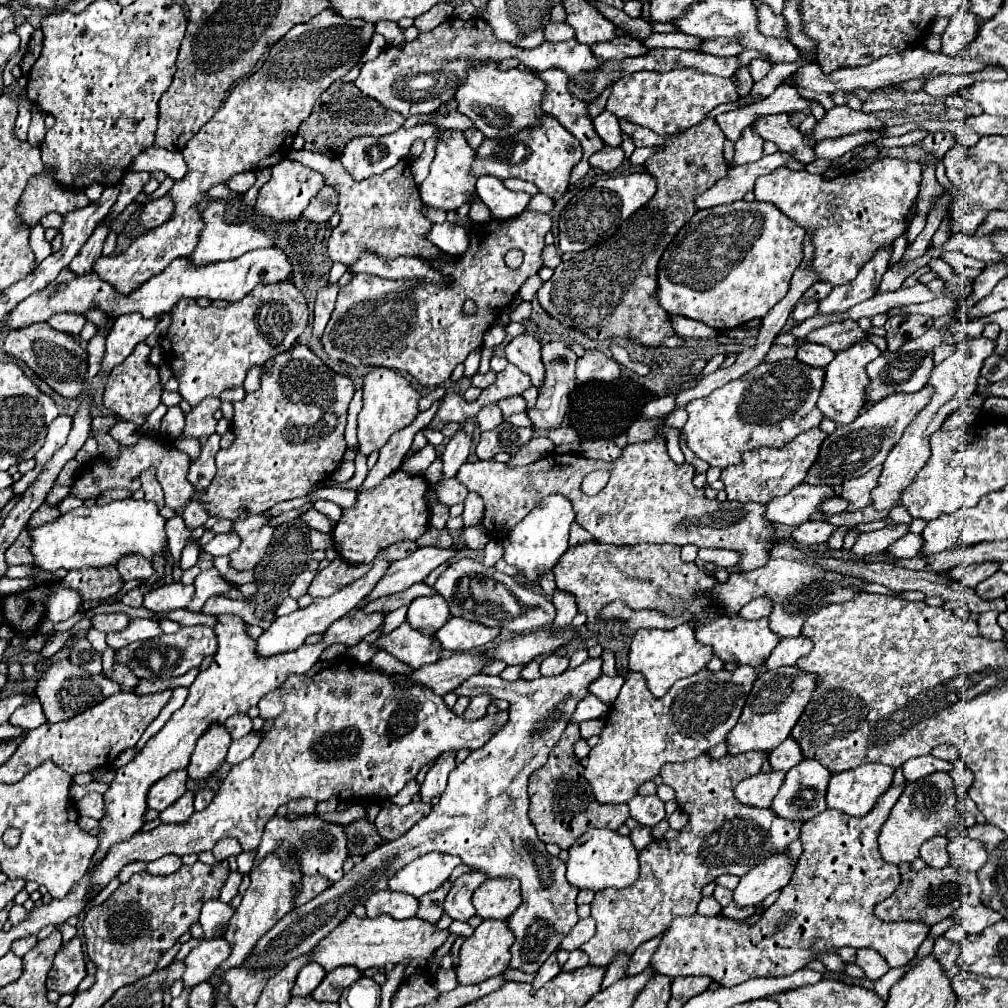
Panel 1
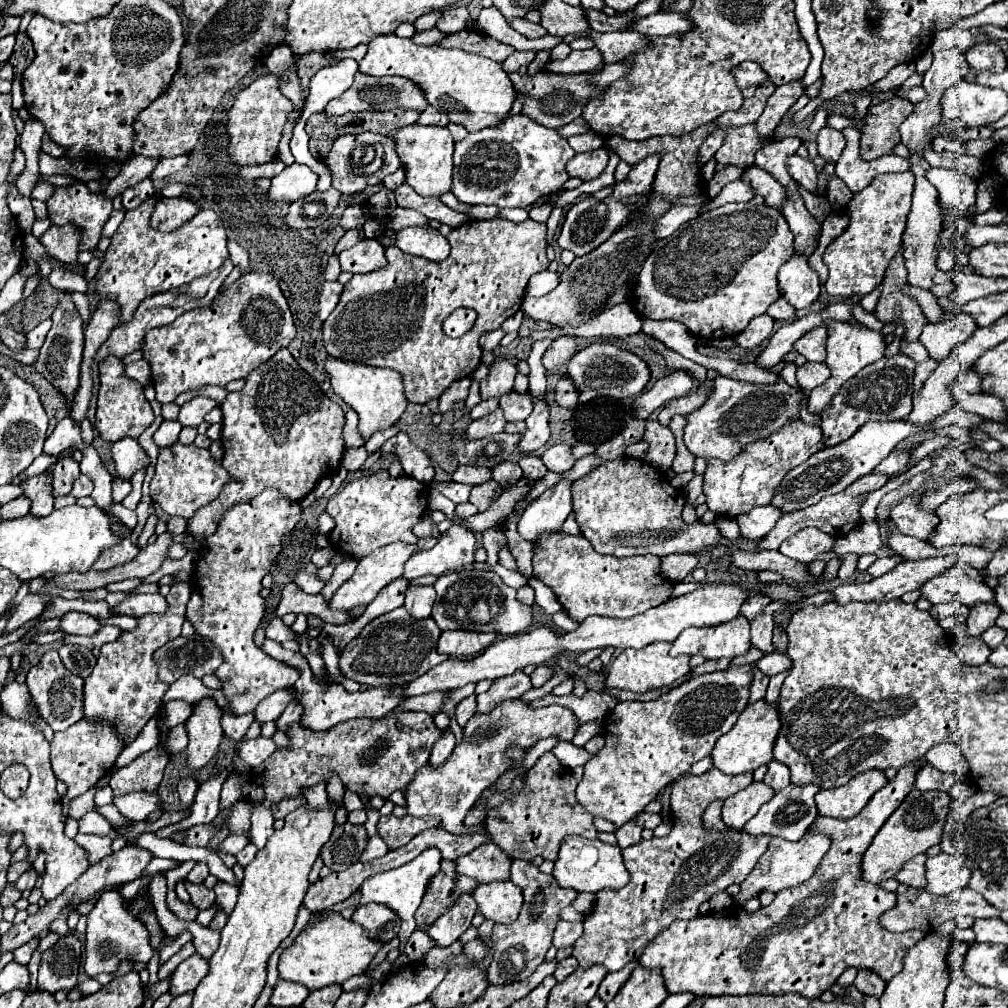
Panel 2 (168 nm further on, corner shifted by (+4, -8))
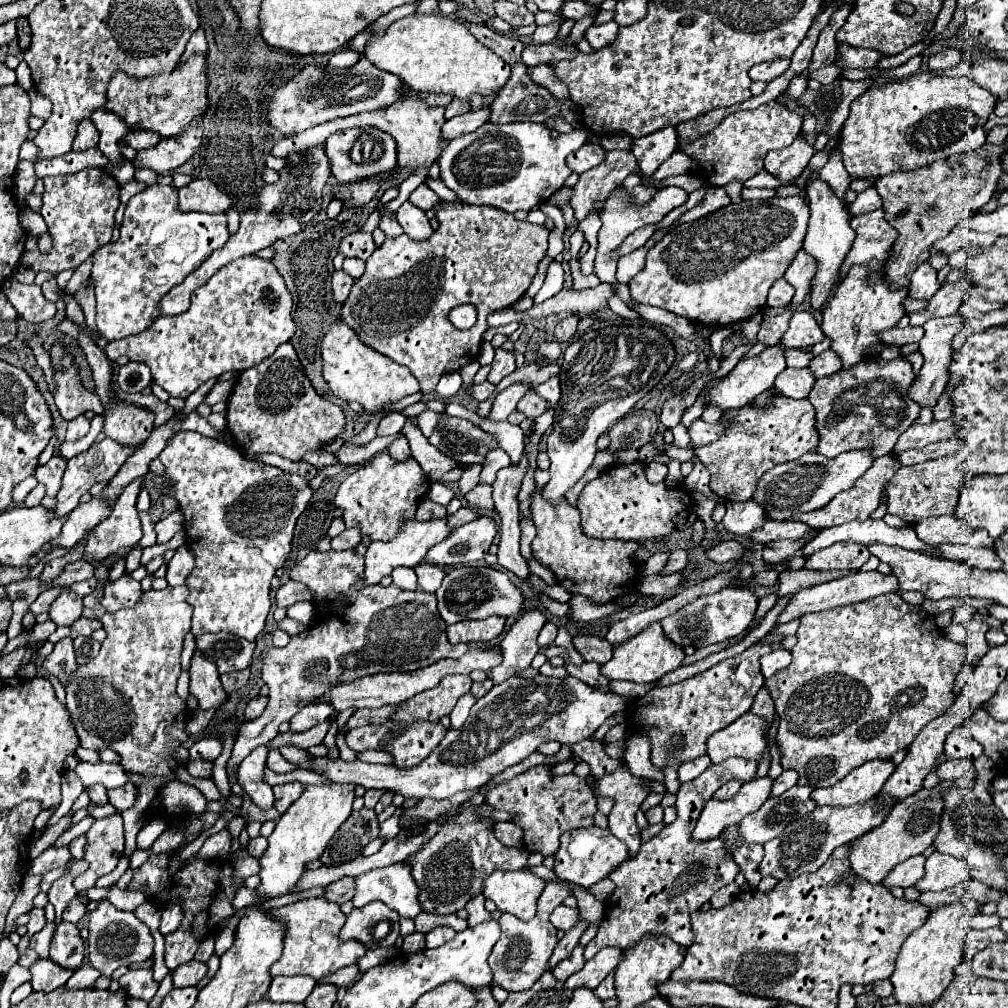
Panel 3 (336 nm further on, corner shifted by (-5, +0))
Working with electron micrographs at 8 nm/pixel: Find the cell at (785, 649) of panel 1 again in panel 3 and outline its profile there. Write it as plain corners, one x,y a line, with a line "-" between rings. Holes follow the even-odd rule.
785,649
771,651
771,653
767,653
767,655
761,657
761,673
765,677
771,677
779,669
785,669
789,663
791,663
791,651
785,651

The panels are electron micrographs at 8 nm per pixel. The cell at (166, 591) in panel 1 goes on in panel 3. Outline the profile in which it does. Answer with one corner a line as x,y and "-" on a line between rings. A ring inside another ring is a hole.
123,575
115,583
107,581
101,605
107,609
107,613
115,613
121,607
135,607
141,597
143,597
141,585
133,581
129,575

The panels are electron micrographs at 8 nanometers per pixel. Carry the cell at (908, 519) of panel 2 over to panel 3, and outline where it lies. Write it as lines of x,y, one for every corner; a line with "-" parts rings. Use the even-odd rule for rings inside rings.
953,515
921,519
919,523
915,523
915,531
919,539
929,545
963,543
971,547
993,547
993,539
985,531
971,531
971,527
965,527

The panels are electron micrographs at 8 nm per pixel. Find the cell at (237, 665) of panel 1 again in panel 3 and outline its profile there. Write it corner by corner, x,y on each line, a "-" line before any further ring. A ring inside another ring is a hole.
177,431
167,441
159,459
165,465
163,477
169,483
167,495
177,499
181,505
185,515
185,535
191,539
187,541
187,547
195,555
195,569
185,581
191,589
187,601
193,605
191,631
195,635
227,631
247,641
255,641
261,633
261,623
265,623
271,609
271,579
289,555
295,521
305,511
313,495
309,481
273,465
251,463
237,447
211,437
207,439
195,431

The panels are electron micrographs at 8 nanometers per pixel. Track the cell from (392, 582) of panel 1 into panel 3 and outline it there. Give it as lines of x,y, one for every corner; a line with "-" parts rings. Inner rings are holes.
479,517
451,531
447,539
431,547
425,555
427,563
439,567
459,567
481,561
497,535
493,517

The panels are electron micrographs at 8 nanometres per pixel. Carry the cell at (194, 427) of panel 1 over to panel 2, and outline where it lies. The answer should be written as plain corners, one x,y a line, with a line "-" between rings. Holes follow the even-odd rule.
194,397
192,401
188,401
186,405
180,407
178,421
180,421
184,427
188,427
188,425
198,427
198,425
204,421
204,415
206,415
210,409
214,409
214,407
218,407
218,403
216,403
214,399

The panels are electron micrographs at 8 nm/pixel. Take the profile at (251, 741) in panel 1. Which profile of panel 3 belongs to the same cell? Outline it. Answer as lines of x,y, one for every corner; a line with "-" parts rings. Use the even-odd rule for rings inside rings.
321,723
319,727
313,727
313,729
303,731
303,733
293,733
293,731
279,733
275,739
271,739
271,743
267,747
269,749
279,749
283,745
293,745
297,749
309,749
311,745
323,743
323,737
325,737
327,729
329,729
327,723

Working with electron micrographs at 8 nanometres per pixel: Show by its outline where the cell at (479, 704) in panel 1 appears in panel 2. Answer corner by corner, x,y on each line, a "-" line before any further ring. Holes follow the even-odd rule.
516,671
514,675
496,679
486,693
478,695
478,709
476,711
488,713
506,699
522,697
528,689
532,689
532,683
530,683
530,677
524,671

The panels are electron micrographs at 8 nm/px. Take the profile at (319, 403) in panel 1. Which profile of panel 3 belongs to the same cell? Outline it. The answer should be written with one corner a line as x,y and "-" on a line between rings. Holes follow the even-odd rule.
283,343
263,363
241,373
227,403
227,429
235,447
239,447
247,459
277,453
291,461
301,461
305,453
317,451
321,443
345,431
345,413
339,405
315,391
293,345

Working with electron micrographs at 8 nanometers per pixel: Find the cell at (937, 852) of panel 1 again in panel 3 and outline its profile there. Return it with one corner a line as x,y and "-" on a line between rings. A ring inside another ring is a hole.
915,855
915,857
909,857
907,861
899,863
885,879
883,879
883,885
885,887
893,887
893,885
899,885
899,887
911,887
915,883
919,883
925,875
925,857
923,855

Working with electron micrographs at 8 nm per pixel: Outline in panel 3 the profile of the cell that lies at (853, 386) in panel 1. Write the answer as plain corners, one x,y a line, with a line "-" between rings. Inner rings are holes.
853,267
849,275
839,283
835,295
823,307
823,331
831,339
831,349
843,361
843,369
851,369
859,361
871,357
875,345
881,343
879,333
897,327
897,321
905,315
901,301
907,297
907,289
903,291
889,291
889,285
883,281
869,285
867,283
867,269

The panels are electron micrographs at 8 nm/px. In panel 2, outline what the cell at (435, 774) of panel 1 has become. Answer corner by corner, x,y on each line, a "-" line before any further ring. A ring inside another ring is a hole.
444,729
442,739
438,739
438,743
434,743
434,749
432,749
432,755
430,755
430,763
432,765
442,765
450,757
454,745
456,745
454,733
450,729

